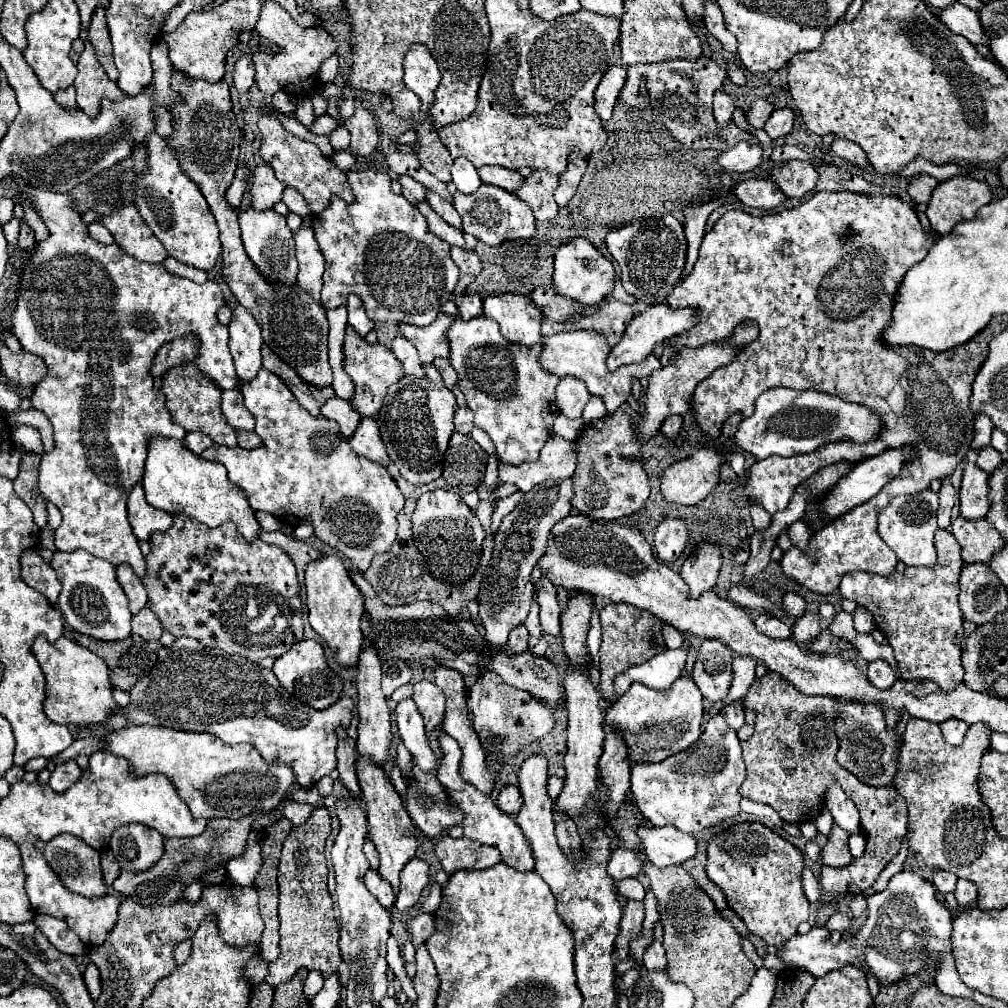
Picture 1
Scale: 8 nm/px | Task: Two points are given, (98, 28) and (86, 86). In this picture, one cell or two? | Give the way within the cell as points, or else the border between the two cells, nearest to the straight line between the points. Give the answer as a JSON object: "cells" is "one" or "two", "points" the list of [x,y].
{"cells":"two","points":[[88,40],[95,48],[97,59],[107,72],[108,78],[116,81]]}

